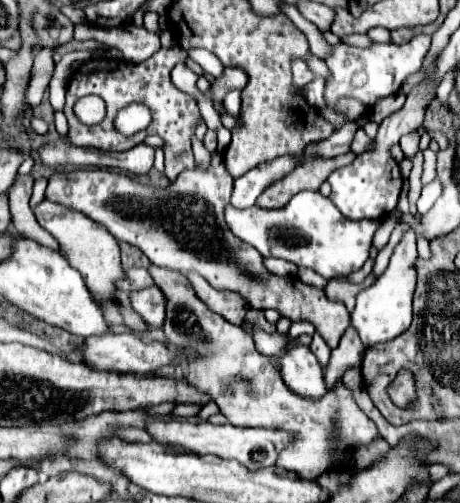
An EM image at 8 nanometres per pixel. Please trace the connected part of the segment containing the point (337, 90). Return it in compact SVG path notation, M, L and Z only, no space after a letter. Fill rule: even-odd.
M420 33L412 41L404 45L392 45L392 43L372 43L370 47L352 47L346 43L338 43L330 47L330 53L326 57L326 65L330 69L330 77L326 79L326 89L324 89L324 107L318 109L318 113L334 125L334 131L342 129L342 125L348 123L348 117L338 111L338 101L348 97L360 101L366 109L372 109L378 99L394 95L404 79L408 75L414 75L420 71L422 61L430 49L432 35Z

